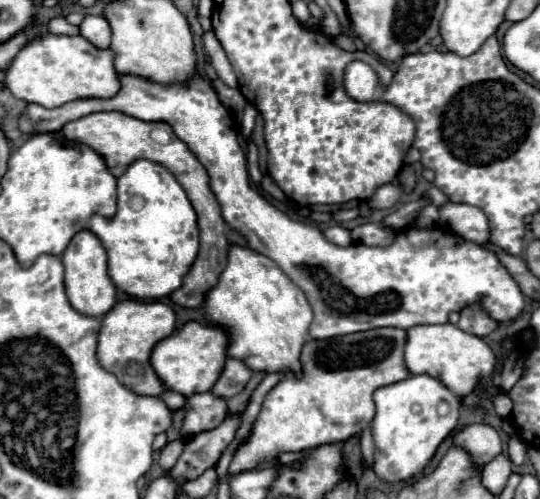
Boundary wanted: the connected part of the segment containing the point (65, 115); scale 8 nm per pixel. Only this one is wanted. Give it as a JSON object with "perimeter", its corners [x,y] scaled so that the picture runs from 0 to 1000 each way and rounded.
{"perimeter":[[[224,150],[224,178],[206,198],[143,198],[102,218],[83,218],[76,210],[54,206],[35,234],[35,259],[43,267],[102,267],[128,242],[139,242],[176,222],[224,222],[261,242],[302,242],[320,255],[324,271],[346,287],[346,295],[383,339],[391,379],[409,411],[417,447],[457,479],[461,499],[472,499],[472,507],[487,507],[491,515],[502,515],[502,523],[509,523],[509,531],[517,531],[517,539],[524,539],[524,547],[531,547],[531,555],[546,571],[554,571],[554,579],[561,579],[580,619],[580,647],[572,659],[576,679],[613,679],[624,671],[646,671],[698,655],[761,659],[761,651],[820,651],[831,643],[835,623],[854,623],[861,611],[880,603],[891,603],[894,619],[902,619],[909,635],[920,643],[954,639],[969,623],[969,587],[961,583],[946,551],[935,543],[935,535],[924,527],[920,511],[894,499],[883,487],[857,483],[850,471],[828,459],[791,463],[754,455],[735,471],[731,487],[720,495],[680,495],[665,487],[628,495],[606,483],[587,451],[546,443],[513,415],[506,415],[487,391],[480,391],[465,375],[457,315],[439,279],[439,246],[431,230],[409,210],[394,174],[372,150],[365,150],[350,170],[324,166],[313,174],[280,166],[261,154]]]}

